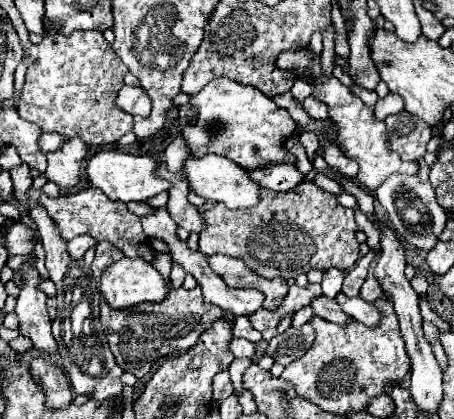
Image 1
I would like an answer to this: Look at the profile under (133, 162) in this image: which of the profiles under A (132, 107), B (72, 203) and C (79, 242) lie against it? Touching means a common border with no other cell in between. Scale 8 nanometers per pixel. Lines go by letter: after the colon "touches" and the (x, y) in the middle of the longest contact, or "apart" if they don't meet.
A: apart
B: touches (107, 195)
C: apart

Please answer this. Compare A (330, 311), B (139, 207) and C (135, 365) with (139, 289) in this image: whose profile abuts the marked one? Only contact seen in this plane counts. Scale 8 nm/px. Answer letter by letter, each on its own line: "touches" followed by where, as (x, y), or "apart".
A: apart
B: apart
C: touches (134, 305)

